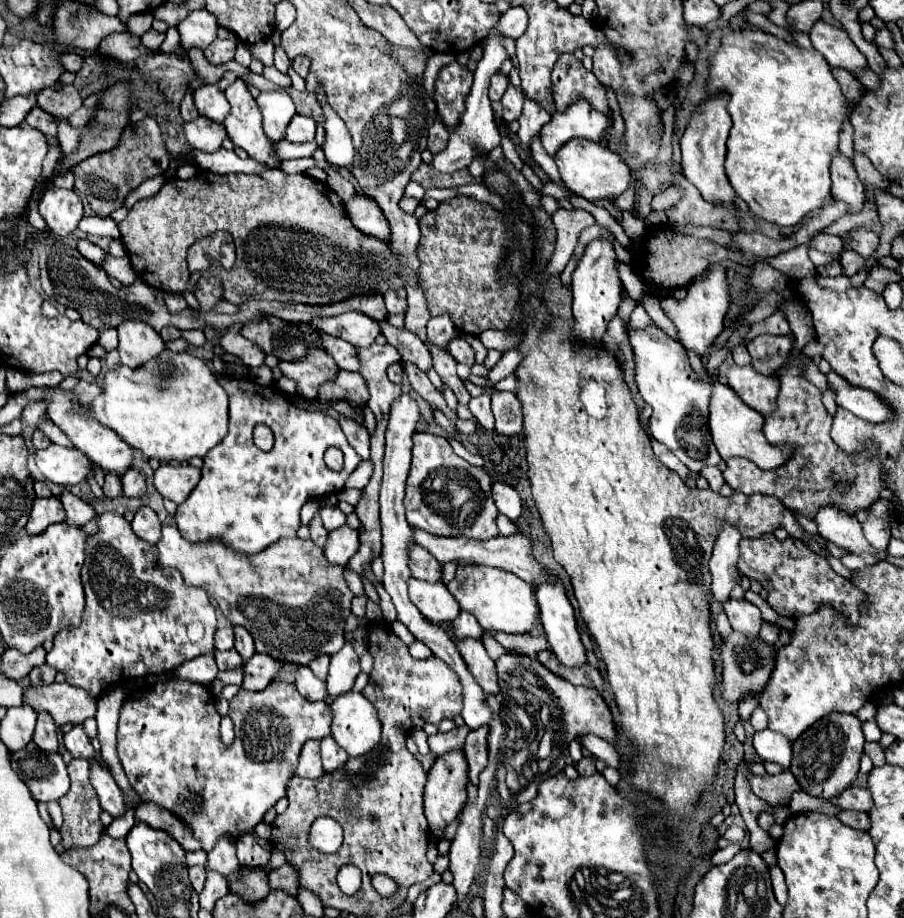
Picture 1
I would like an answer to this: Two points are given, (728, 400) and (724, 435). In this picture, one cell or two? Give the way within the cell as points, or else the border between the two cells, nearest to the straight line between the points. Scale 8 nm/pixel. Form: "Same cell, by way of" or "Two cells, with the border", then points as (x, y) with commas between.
Same cell, by way of (727, 423)

